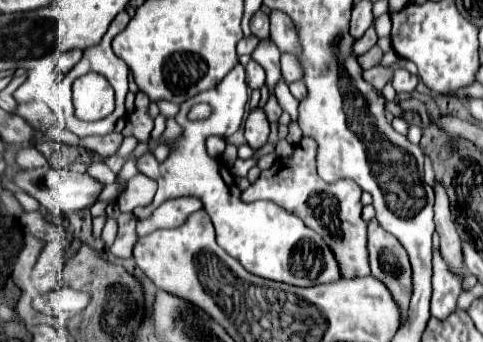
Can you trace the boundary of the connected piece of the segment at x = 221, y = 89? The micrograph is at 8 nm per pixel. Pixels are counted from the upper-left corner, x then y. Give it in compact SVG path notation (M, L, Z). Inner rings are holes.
M237 63L235 69L217 87L207 89L181 105L181 111L177 113L175 119L185 133L179 141L173 143L175 153L171 153L169 159L165 159L163 163L159 163L153 157L153 153L143 155L143 161L137 161L139 173L159 183L159 193L155 195L149 207L133 209L133 215L137 219L147 219L163 201L177 199L177 197L197 197L201 199L203 209L213 221L219 247L223 247L233 259L237 259L249 273L269 281L279 281L279 283L289 283L299 287L333 283L341 279L341 275L335 265L335 257L331 255L323 239L319 239L315 231L305 227L303 221L295 219L295 215L287 215L287 211L281 211L281 207L275 207L273 203L267 203L267 201L243 203L239 199L241 191L233 181L230 170L219 159L213 159L207 155L205 141L209 135L235 133L239 129L247 99L249 95L245 85L245 67ZM197 103L207 103L211 107L211 115L207 119L189 121L187 113ZM223 173L227 175L227 181L223 179Z

